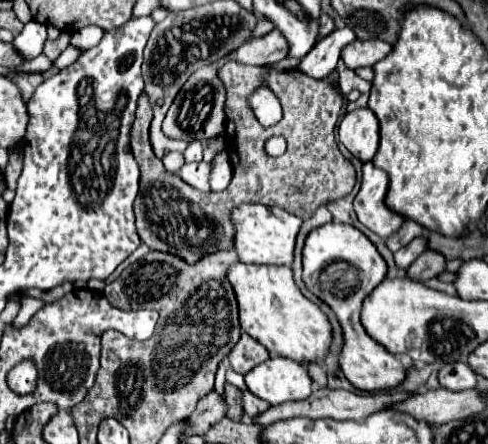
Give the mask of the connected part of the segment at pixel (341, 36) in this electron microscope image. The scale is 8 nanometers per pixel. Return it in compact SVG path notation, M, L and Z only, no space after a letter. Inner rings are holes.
M350 27L334 29L328 37L322 37L316 43L316 47L302 59L298 69L314 79L324 79L328 73L336 69L342 49L352 41L356 41L356 35Z

